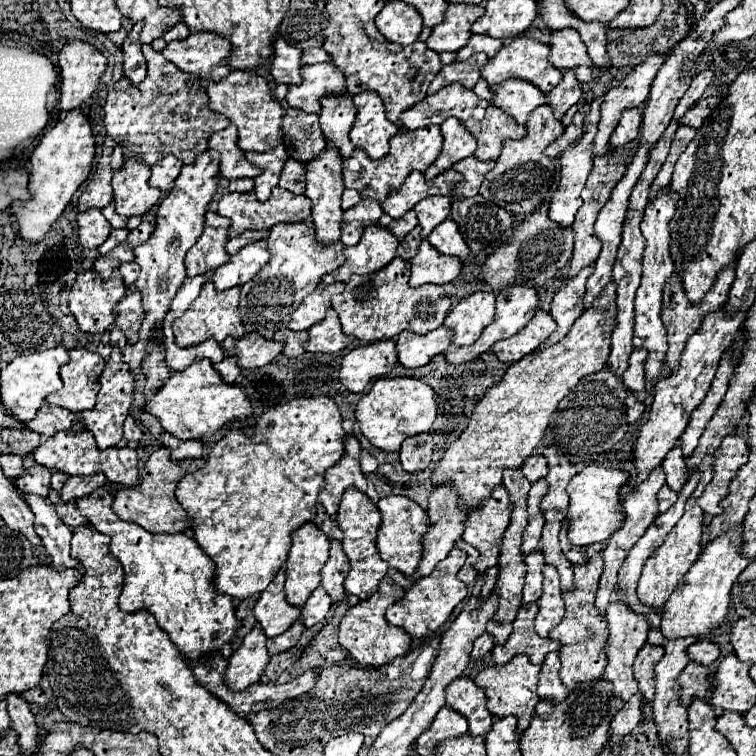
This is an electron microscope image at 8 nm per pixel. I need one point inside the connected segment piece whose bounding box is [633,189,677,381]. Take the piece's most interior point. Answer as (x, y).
(650, 334)

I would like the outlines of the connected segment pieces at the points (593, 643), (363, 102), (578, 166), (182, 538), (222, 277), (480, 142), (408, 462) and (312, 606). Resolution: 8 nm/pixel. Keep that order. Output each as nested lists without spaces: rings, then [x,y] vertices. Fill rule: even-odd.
[[[601,555],[591,557],[585,565],[575,565],[575,589],[565,591],[565,615],[563,621],[551,631],[551,639],[561,643],[559,659],[561,659],[561,681],[567,687],[567,691],[577,689],[585,681],[601,679],[607,657],[605,657],[605,641],[607,641],[607,623],[595,609],[595,591],[599,585],[603,573],[603,559]]]
[[[375,91],[353,95],[357,117],[349,133],[357,149],[367,151],[371,159],[381,159],[389,153],[389,139],[397,135],[399,127],[385,115],[385,105]]]
[[[601,97],[595,99],[589,107],[589,113],[585,115],[585,123],[583,123],[583,135],[581,139],[577,139],[577,143],[573,143],[571,147],[565,149],[565,153],[561,155],[561,179],[559,179],[559,187],[553,193],[553,199],[549,203],[549,219],[555,221],[559,227],[569,227],[573,223],[573,217],[577,213],[577,209],[581,207],[581,189],[587,181],[587,175],[593,167],[593,153],[591,153],[591,143],[593,137],[597,133],[597,123],[599,123],[599,105],[601,105]]]
[[[103,487],[77,499],[77,509],[81,515],[85,515],[99,533],[111,537],[109,551],[123,565],[125,585],[119,597],[119,609],[125,613],[139,609],[153,613],[159,627],[189,659],[199,659],[217,651],[223,643],[229,643],[237,629],[233,601],[229,595],[217,593],[215,565],[205,551],[185,533],[155,535],[137,523],[123,521],[115,515],[111,505],[113,495]],[[135,535],[139,537],[135,539]]]
[[[267,241],[249,243],[245,249],[231,255],[229,263],[221,265],[215,271],[213,283],[215,283],[217,291],[225,291],[235,285],[243,285],[249,279],[253,279],[261,271],[261,267],[265,267],[267,261],[269,261]]]
[[[489,105],[487,113],[481,121],[465,121],[463,123],[471,135],[477,139],[475,157],[481,161],[497,159],[501,153],[501,143],[505,139],[521,139],[525,135],[525,125],[519,125],[513,117],[505,115],[497,105]]]
[[[419,433],[407,437],[399,453],[401,453],[401,465],[407,473],[419,473],[427,469],[431,465],[431,455],[433,455],[433,435]]]
[[[317,587],[317,589],[311,593],[311,597],[307,599],[307,603],[303,605],[303,615],[301,615],[303,625],[305,625],[305,627],[313,627],[315,623],[323,621],[329,609],[331,609],[331,599],[329,599],[329,595],[325,593],[323,587]]]

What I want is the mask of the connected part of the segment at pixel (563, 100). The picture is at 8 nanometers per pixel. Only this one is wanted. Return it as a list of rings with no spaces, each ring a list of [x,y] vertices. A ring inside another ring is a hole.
[[[565,71],[563,79],[557,87],[553,87],[553,91],[547,95],[547,103],[551,105],[553,113],[557,119],[563,119],[563,115],[567,113],[569,107],[573,107],[577,101],[581,99],[581,85],[575,79],[575,71]]]

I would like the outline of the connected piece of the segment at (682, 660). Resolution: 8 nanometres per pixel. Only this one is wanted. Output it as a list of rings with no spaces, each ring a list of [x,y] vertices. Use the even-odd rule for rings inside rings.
[[[649,631],[649,643],[661,645],[665,649],[663,659],[655,667],[655,697],[653,697],[653,719],[655,727],[659,733],[659,739],[665,745],[665,751],[673,751],[673,755],[683,755],[687,753],[689,747],[689,731],[687,731],[687,709],[679,705],[679,687],[677,687],[677,677],[679,673],[687,667],[689,657],[687,657],[687,647],[695,643],[697,639],[665,639],[661,631]]]

